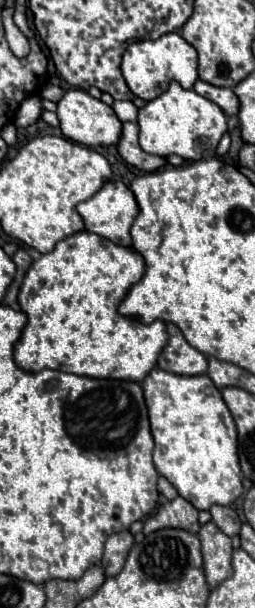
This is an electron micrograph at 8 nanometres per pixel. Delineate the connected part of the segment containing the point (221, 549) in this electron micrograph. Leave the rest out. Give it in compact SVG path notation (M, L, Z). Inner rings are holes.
M212 521L200 527L198 537L202 543L206 581L214 589L232 575L232 543Z

